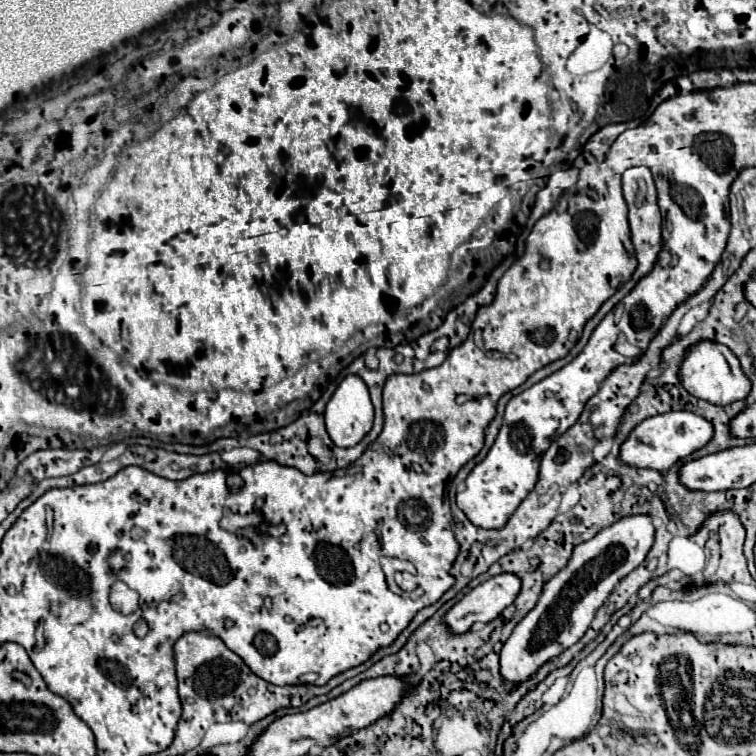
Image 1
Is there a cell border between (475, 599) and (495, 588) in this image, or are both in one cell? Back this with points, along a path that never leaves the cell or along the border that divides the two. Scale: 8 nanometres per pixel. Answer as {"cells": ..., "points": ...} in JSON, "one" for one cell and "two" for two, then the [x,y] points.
{"cells":"one","points":[[486,601]]}

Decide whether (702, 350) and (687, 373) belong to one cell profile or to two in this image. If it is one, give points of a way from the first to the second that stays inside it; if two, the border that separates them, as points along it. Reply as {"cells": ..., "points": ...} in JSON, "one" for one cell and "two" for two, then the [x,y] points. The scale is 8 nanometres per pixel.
{"cells":"one","points":[[701,359],[687,370]]}

